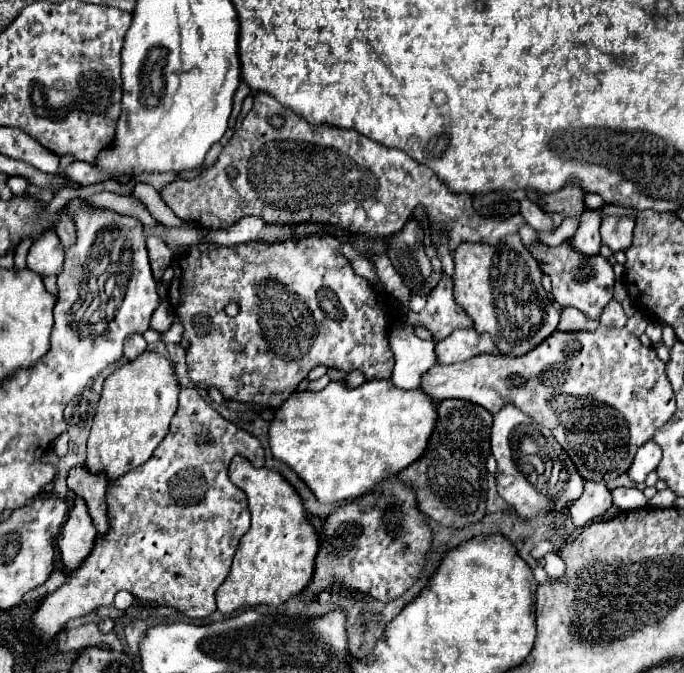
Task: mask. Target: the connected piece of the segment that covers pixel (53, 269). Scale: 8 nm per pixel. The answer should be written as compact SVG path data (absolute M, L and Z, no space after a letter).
M51 232L51 236L43 236L43 240L39 240L39 244L33 244L29 248L27 254L27 268L35 274L39 274L41 278L47 276L59 276L63 272L63 244L57 238L55 232Z

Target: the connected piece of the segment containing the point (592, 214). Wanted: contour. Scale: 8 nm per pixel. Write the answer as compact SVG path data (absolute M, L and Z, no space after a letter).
M597 210L583 212L581 226L571 240L571 246L575 252L579 252L583 256L597 256L599 254L599 246L601 246L599 224L601 224L601 216Z

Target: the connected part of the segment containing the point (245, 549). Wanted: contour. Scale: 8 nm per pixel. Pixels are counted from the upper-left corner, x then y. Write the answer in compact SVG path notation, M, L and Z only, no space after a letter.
M235 456L229 466L229 480L241 488L249 500L251 528L241 538L231 572L215 594L217 610L231 614L237 608L259 604L277 608L309 584L319 534L307 522L303 500L281 474L269 468L255 468L247 458Z

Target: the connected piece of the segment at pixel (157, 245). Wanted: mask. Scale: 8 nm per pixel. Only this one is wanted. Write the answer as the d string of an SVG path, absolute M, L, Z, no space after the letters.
M149 236L147 238L147 252L149 252L149 262L151 262L153 278L161 280L165 268L173 260L173 252L167 248L167 244L163 244L163 240L157 240L157 236Z

